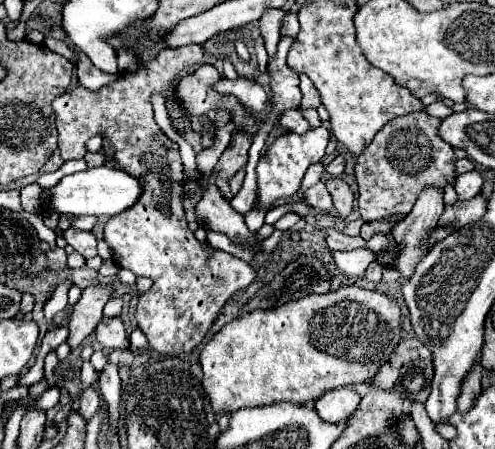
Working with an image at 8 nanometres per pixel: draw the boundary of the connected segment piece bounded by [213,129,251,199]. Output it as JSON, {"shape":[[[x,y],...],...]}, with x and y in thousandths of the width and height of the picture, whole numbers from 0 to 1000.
{"shape":[[[475,287],[463,327],[451,336],[442,363],[430,376],[430,385],[434,385],[434,412],[442,416],[442,425],[459,443],[467,443],[463,399],[479,385],[479,376],[487,376],[487,372],[499,367],[503,327],[507,327],[507,305],[499,305],[499,296],[483,296],[483,287]]]}

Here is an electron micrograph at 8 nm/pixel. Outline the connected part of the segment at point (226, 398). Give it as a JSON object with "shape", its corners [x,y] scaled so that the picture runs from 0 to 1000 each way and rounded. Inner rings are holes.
{"shape":[[[689,639],[657,657],[620,657],[539,693],[507,693],[459,719],[410,773],[402,808],[410,822],[410,866],[438,920],[471,920],[511,902],[552,902],[552,893],[620,898],[661,866],[749,849],[766,817],[786,804],[810,755],[806,679],[762,648],[729,639]]]}

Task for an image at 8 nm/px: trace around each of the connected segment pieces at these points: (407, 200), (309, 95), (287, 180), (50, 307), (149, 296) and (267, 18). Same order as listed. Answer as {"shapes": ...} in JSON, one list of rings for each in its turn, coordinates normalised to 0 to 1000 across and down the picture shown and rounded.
{"shapes":[[[[826,252],[814,261],[798,261],[786,269],[737,327],[717,363],[717,394],[725,408],[725,470],[733,492],[766,492],[766,488],[798,488],[798,479],[818,479],[834,465],[842,434],[863,412],[879,412],[895,421],[903,408],[919,408],[919,345],[915,327],[903,323],[887,305],[887,278],[895,265],[871,261],[863,252]]],[[[608,167],[608,207],[612,207],[612,220],[608,220],[606,241],[620,243],[620,238],[644,238],[648,234],[648,216],[644,216],[644,203],[636,198],[636,189],[628,185],[628,176],[620,176],[616,167]]],[[[644,278],[644,283],[628,283],[620,296],[600,301],[600,296],[576,296],[564,301],[543,327],[539,336],[527,345],[523,363],[519,363],[519,416],[523,416],[523,461],[535,461],[543,452],[552,452],[556,443],[568,439],[588,439],[600,430],[600,421],[608,416],[608,399],[620,381],[624,367],[644,363],[657,345],[665,318],[665,287]]],[[[127,626],[127,630],[111,644],[103,670],[91,679],[91,710],[95,710],[99,724],[103,724],[103,706],[107,706],[115,693],[135,688],[135,648],[139,648],[139,644],[143,644],[143,626]]],[[[406,100],[325,109],[309,131],[289,136],[273,167],[244,167],[240,180],[196,203],[180,203],[156,185],[147,203],[111,216],[103,234],[127,354],[168,354],[176,336],[172,318],[204,292],[212,318],[232,332],[236,372],[281,394],[289,412],[285,443],[253,474],[216,492],[212,537],[228,550],[228,577],[240,595],[265,599],[273,612],[309,626],[305,648],[277,670],[273,715],[293,742],[301,773],[325,791],[390,782],[410,759],[455,670],[515,621],[515,599],[503,586],[446,555],[430,555],[418,537],[398,537],[390,514],[382,514],[366,457],[370,363],[362,327],[337,305],[325,305],[329,327],[317,327],[317,274],[309,265],[305,207],[337,216],[341,265],[362,287],[374,274],[374,252],[354,220],[349,194],[358,176],[394,154],[406,131]]],[[[539,20],[539,29],[531,29],[531,38],[523,42],[527,78],[535,87],[535,105],[539,105],[543,127],[552,127],[556,114],[560,114],[568,42],[572,42],[572,24],[564,24],[564,20]]]]}

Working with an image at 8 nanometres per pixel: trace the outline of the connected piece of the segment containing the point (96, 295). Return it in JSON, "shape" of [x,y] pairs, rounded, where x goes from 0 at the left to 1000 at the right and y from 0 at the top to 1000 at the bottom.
{"shape":[[[184,635],[168,644],[164,666],[147,684],[143,715],[139,715],[139,755],[135,764],[143,777],[160,773],[200,724],[208,710],[208,684],[224,666],[228,639],[220,635]]]}

